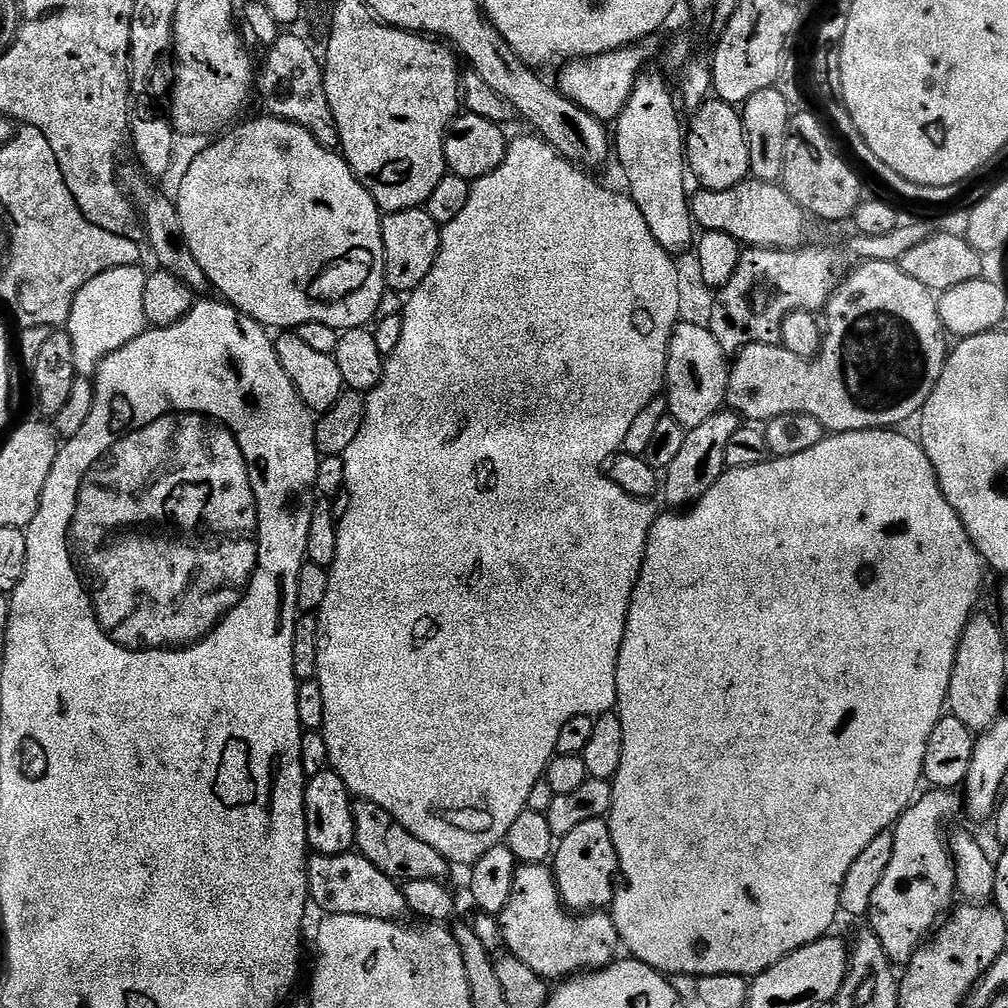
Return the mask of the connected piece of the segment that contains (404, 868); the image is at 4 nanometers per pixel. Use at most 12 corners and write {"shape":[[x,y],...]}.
{"shape":[[356,800],[355,851],[397,882],[444,882],[450,861]]}

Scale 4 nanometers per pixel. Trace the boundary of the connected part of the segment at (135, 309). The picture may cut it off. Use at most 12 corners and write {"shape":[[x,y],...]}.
{"shape":[[106,270],[78,290],[66,325],[77,373],[140,335],[148,276]]}

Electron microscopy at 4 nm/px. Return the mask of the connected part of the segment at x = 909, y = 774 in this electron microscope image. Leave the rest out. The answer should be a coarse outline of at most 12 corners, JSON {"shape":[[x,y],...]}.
{"shape":[[900,430],[657,515],[621,945],[755,978],[917,799],[986,565]]}

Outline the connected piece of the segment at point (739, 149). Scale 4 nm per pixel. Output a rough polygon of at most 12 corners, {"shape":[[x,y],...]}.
{"shape":[[710,98],[686,128],[699,187],[749,179],[741,113]]}

